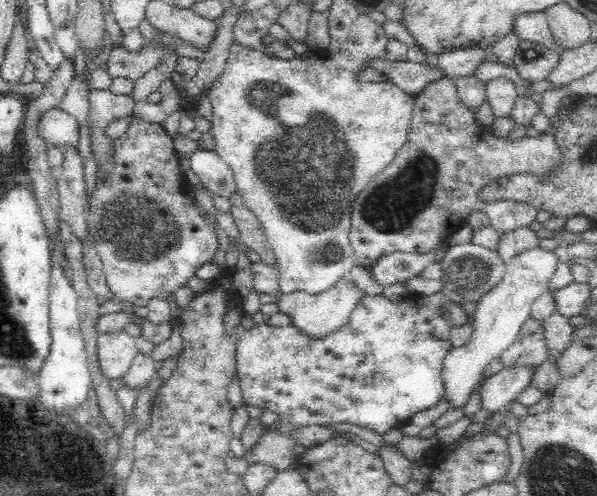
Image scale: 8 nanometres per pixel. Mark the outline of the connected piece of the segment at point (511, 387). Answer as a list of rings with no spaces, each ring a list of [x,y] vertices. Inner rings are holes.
[[[503,368],[494,376],[485,377],[480,384],[481,408],[492,413],[505,408],[509,402],[516,401],[518,394],[530,385],[530,378],[536,369]]]

